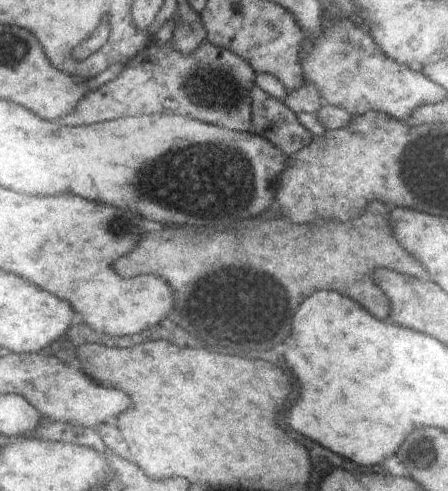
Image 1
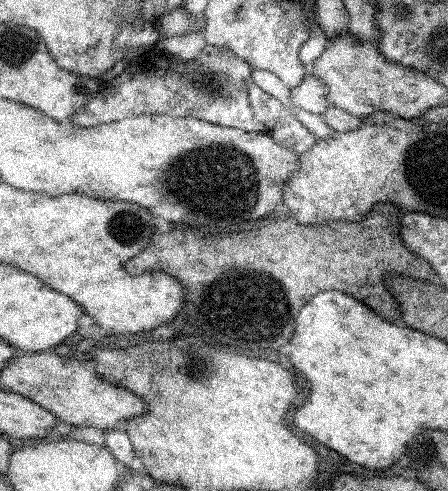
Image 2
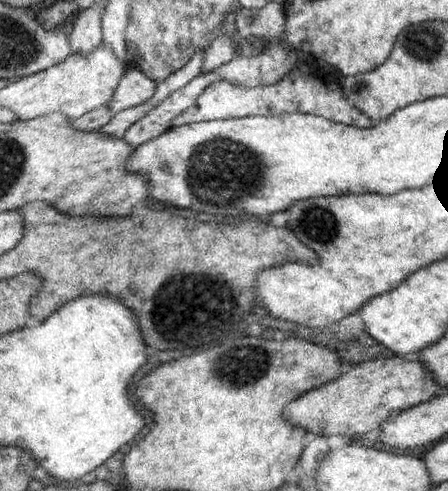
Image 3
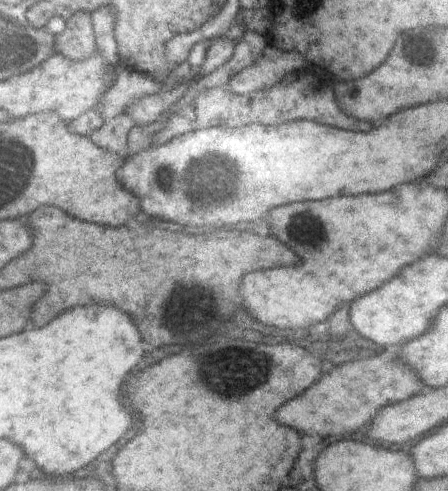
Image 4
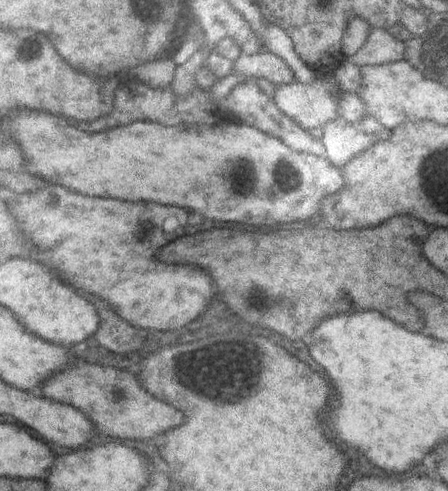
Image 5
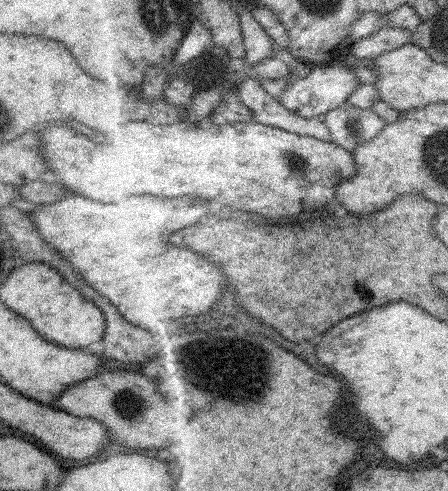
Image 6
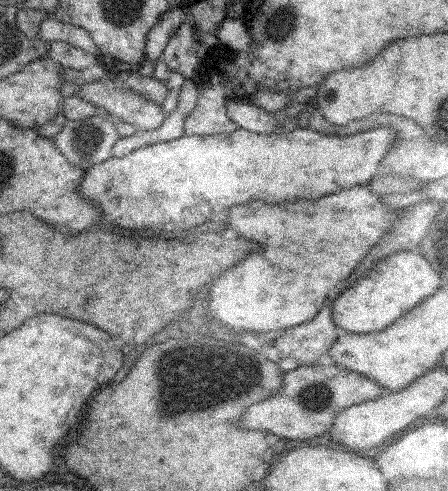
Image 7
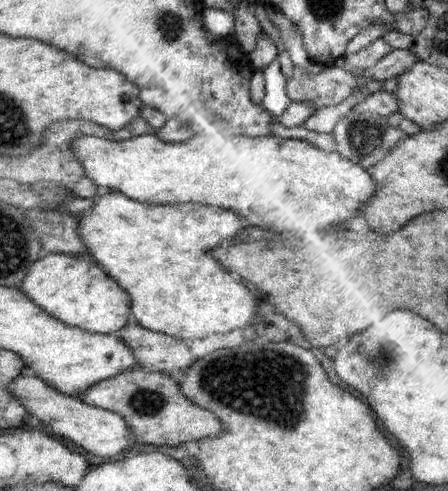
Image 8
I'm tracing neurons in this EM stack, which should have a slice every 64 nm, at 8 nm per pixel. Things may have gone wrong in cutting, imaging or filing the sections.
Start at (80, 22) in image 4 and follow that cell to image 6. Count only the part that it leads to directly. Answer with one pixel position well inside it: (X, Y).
(384, 40)

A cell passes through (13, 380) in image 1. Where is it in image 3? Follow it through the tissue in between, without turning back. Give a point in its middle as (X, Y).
(357, 403)

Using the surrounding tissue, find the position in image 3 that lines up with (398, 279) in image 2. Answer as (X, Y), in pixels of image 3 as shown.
(34, 274)

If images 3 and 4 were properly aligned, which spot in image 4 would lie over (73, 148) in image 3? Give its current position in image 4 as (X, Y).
(82, 151)

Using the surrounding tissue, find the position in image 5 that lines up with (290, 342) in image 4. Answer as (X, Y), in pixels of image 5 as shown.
(154, 344)

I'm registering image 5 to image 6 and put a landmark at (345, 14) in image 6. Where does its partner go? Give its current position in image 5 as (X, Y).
(347, 23)

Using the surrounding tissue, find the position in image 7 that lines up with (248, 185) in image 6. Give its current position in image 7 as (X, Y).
(205, 198)

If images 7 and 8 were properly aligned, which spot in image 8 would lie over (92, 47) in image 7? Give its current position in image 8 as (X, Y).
(351, 43)

